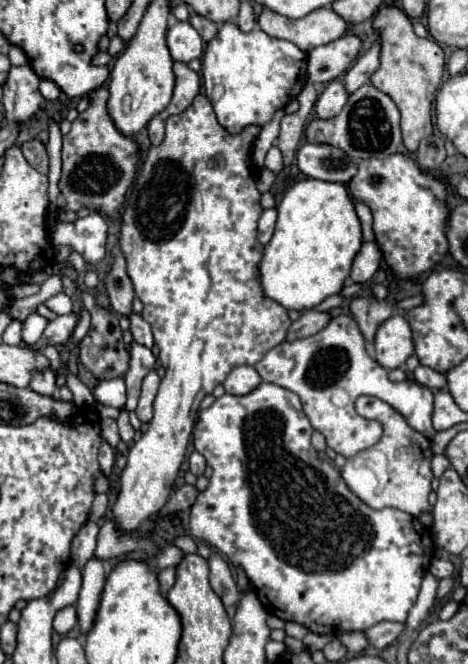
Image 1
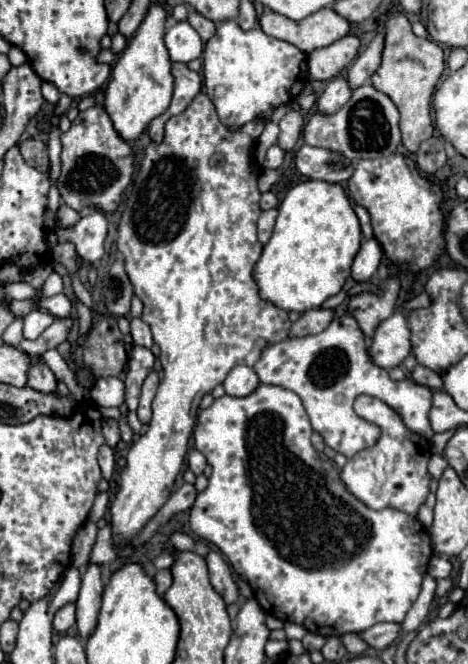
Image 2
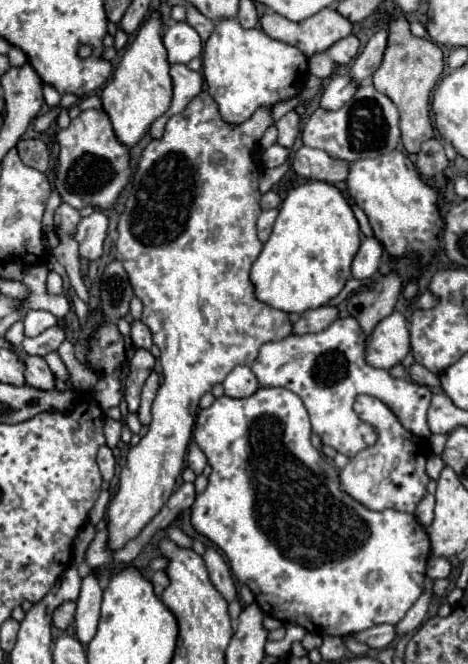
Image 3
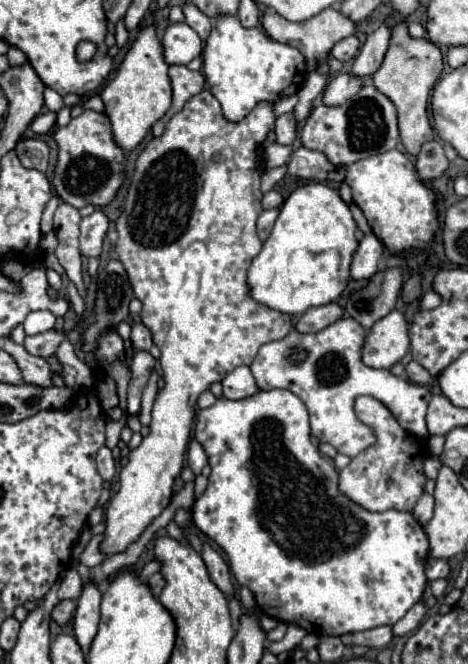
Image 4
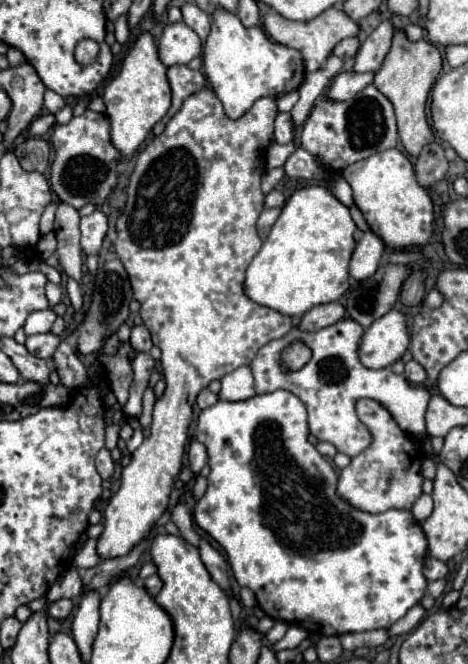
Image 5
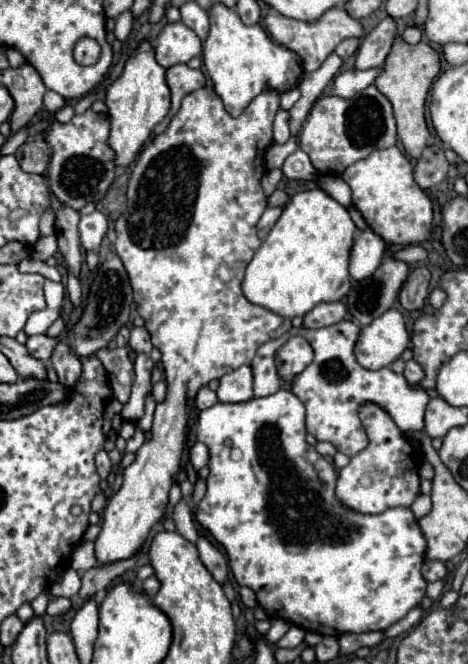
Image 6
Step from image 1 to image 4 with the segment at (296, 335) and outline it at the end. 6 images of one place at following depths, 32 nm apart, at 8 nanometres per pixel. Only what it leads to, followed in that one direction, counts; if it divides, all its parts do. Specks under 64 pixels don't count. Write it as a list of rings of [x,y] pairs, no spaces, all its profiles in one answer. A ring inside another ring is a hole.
[[[332,302],[332,304],[324,304],[320,308],[310,308],[308,312],[304,312],[296,324],[298,332],[320,332],[324,330],[328,324],[336,322],[342,316],[342,308]]]

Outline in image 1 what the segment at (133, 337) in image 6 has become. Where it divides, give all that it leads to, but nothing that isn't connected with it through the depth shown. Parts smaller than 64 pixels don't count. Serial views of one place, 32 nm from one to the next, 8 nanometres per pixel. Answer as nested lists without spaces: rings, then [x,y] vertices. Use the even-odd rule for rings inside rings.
[[[130,314],[130,332],[138,344],[144,344],[146,348],[154,346],[152,328],[140,314]]]

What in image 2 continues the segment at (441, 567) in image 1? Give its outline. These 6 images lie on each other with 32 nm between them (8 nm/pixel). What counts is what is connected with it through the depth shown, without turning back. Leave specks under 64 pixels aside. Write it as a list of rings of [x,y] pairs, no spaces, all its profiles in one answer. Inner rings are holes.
[[[432,556],[430,562],[428,562],[428,574],[434,576],[436,580],[438,578],[448,578],[452,572],[452,564],[448,562],[448,558],[444,556]]]

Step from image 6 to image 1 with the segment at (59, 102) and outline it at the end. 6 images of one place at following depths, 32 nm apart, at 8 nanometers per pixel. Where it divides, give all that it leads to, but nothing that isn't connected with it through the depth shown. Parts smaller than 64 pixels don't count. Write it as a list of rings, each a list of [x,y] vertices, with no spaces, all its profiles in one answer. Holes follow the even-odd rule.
[[[42,78],[40,80],[39,90],[46,100],[56,100],[60,96],[60,88],[52,80]]]

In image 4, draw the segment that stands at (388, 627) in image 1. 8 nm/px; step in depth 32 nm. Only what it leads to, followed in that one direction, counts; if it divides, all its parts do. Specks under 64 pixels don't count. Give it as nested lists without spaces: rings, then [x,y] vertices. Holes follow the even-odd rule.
[[[376,626],[376,628],[364,630],[364,632],[342,636],[342,640],[344,640],[346,646],[364,644],[364,646],[370,646],[370,648],[384,648],[392,640],[392,636],[394,636],[392,626]]]

